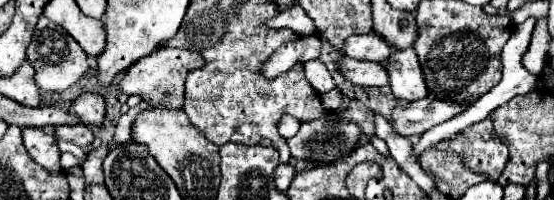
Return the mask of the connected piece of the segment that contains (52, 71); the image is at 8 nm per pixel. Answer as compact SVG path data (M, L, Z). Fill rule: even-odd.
M39 17L39 23L33 33L33 41L27 47L27 59L35 69L35 85L47 93L63 93L73 83L77 83L89 69L89 59L83 55L83 49L63 27L51 23L47 17Z

